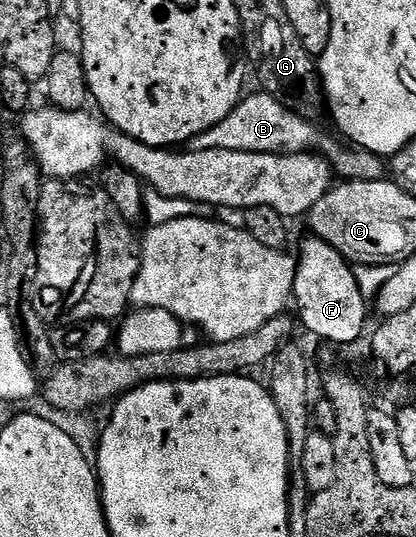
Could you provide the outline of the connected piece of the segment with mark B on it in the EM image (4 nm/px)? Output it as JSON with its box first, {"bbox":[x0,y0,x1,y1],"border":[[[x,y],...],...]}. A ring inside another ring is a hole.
{"bbox":[191,93,383,181],"border":[[[258,93],[246,94],[241,102],[211,129],[199,133],[191,144],[194,151],[207,149],[227,149],[235,153],[271,153],[272,155],[295,155],[298,153],[320,152],[328,159],[330,168],[338,180],[371,181],[382,178],[383,159],[380,155],[372,155],[360,147],[336,143],[333,139],[321,139],[321,131],[316,122],[304,119],[295,114],[287,105],[279,102],[274,95]]]}

